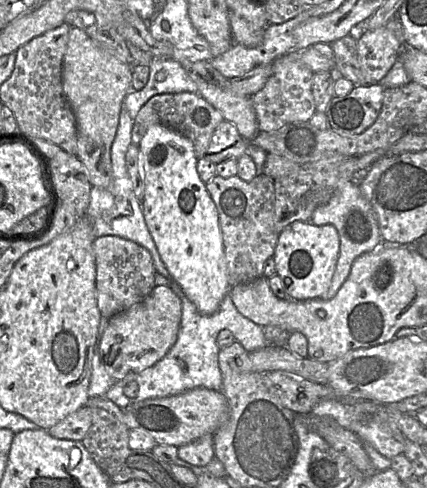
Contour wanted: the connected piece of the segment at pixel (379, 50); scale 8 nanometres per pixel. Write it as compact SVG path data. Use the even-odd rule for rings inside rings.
M386 26L363 33L357 39L356 50L360 68L364 75L364 85L380 83L394 63L399 59L404 45L404 34L403 41L400 41Z

